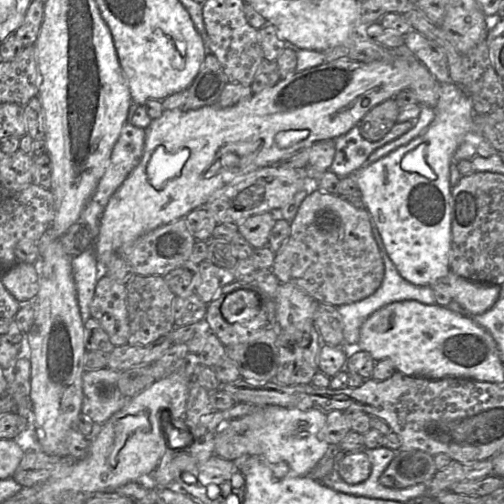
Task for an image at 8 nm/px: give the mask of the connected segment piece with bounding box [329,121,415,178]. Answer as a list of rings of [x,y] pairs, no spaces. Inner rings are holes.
[[[415,121],[397,122],[379,141],[366,140],[360,133],[359,124],[335,140],[336,152],[330,171],[339,178],[354,174],[364,166],[372,152],[408,132]]]

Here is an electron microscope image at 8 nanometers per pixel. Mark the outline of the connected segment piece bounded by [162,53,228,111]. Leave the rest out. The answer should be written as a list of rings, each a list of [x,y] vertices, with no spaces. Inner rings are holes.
[[[207,53],[193,82],[183,91],[172,94],[162,100],[163,110],[187,111],[216,104],[227,82],[227,77],[216,56]]]

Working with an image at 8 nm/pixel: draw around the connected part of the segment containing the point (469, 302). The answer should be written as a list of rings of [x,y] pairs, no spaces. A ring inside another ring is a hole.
[[[451,270],[446,277],[452,289],[453,301],[472,314],[483,314],[497,302],[500,285],[467,280]]]

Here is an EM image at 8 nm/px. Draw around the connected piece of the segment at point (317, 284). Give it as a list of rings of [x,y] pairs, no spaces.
[[[318,189],[311,190],[290,222],[290,234],[284,245],[275,252],[272,272],[283,284],[293,285],[316,302],[335,307],[360,301],[372,295],[382,284],[385,266],[372,233],[367,209],[356,209],[345,198]]]

